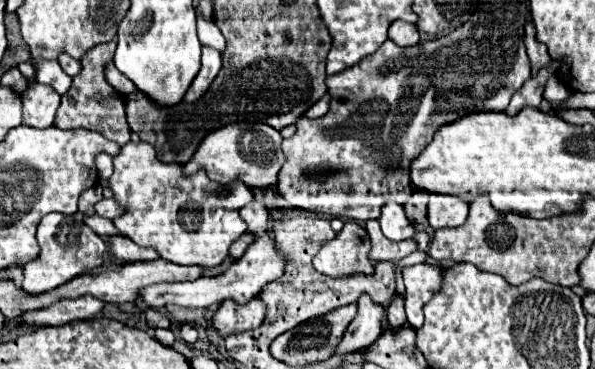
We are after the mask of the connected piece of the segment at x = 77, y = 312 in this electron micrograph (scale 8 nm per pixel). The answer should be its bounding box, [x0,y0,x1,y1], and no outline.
[21,295,103,327]

